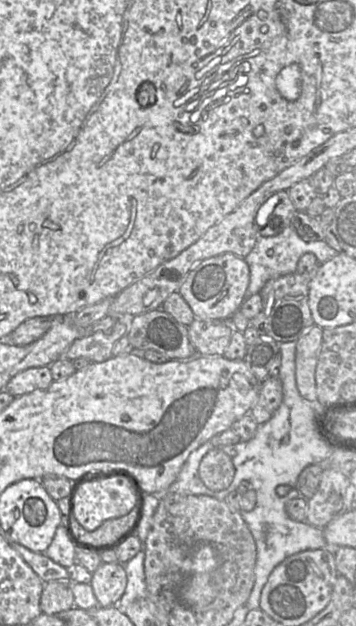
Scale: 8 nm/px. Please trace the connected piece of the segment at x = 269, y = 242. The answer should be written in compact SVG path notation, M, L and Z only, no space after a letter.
M292 226L286 227L277 236L258 236L254 248L244 258L250 270L250 282L244 300L259 293L269 280L297 272L297 263L305 253L313 253L318 263L324 263L338 254L325 241L305 242Z

